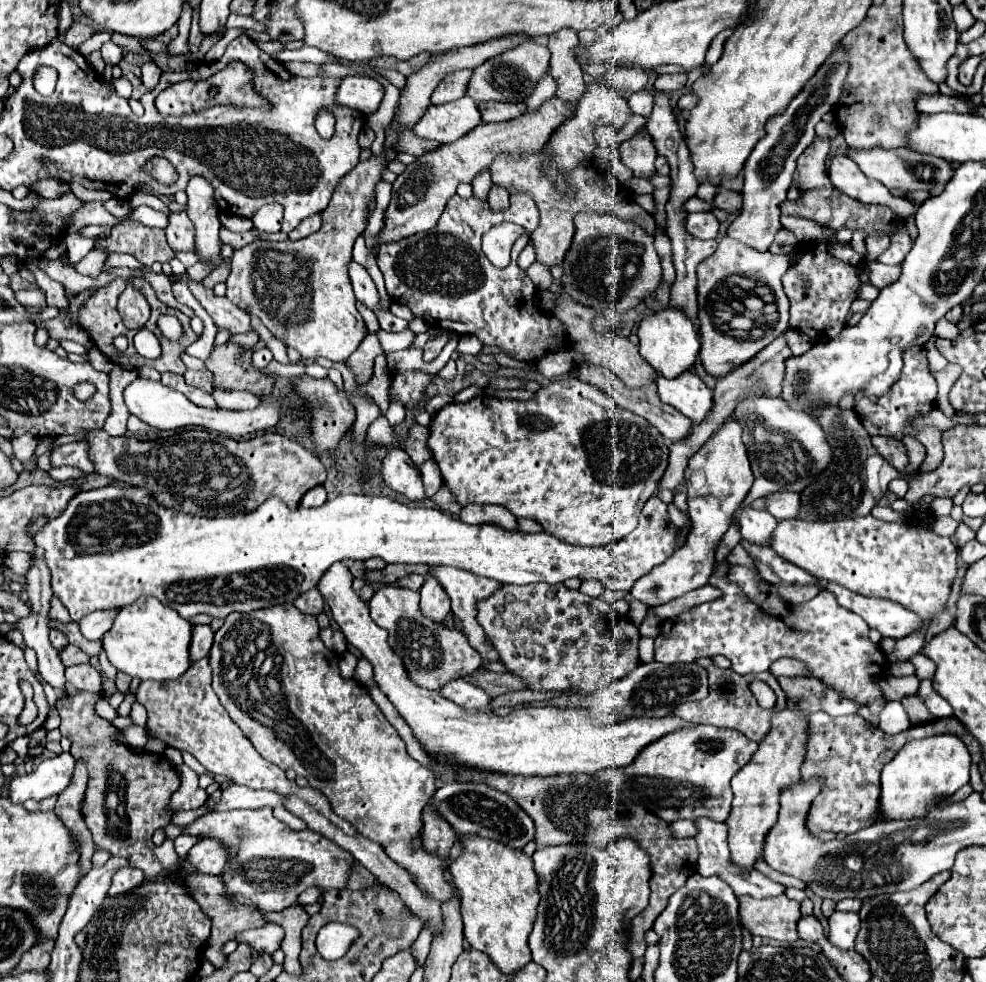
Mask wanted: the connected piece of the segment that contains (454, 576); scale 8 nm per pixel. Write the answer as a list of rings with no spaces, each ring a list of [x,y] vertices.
[[[432,566],[432,576],[446,588],[448,596],[452,598],[452,616],[454,616],[454,626],[468,638],[468,644],[480,654],[482,658],[482,664],[480,664],[480,670],[486,670],[490,662],[498,662],[500,656],[498,656],[498,650],[490,644],[490,640],[486,640],[486,634],[482,630],[482,626],[478,624],[476,620],[476,604],[480,600],[486,600],[490,598],[490,594],[494,594],[502,584],[498,584],[496,580],[486,580],[482,576],[474,576],[472,572],[462,572],[458,568],[442,568],[442,566]]]

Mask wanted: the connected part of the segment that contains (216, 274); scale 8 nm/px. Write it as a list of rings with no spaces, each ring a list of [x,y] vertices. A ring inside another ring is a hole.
[[[225,259],[224,263],[216,267],[203,281],[206,288],[214,288],[217,283],[225,282],[230,274],[230,259]]]

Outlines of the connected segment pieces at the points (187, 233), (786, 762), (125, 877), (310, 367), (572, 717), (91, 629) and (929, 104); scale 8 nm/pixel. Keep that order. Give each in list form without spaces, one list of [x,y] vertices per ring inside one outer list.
[[[186,212],[172,214],[170,226],[166,228],[166,238],[172,250],[194,250],[194,226],[190,224]]]
[[[798,706],[792,710],[780,710],[772,716],[772,728],[768,736],[762,738],[752,760],[732,778],[734,802],[730,816],[726,818],[728,826],[728,848],[730,862],[740,870],[752,870],[758,860],[762,860],[762,848],[766,832],[778,820],[778,804],[782,788],[788,788],[800,782],[800,766],[806,754],[808,740],[808,718]]]
[[[122,868],[112,878],[110,896],[116,896],[120,892],[128,892],[128,890],[136,888],[138,884],[142,884],[142,880],[144,880],[142,870],[138,870],[138,868]]]
[[[300,358],[300,364],[306,366],[306,374],[312,376],[312,378],[326,378],[326,376],[328,376],[328,370],[322,368],[320,364],[316,364],[314,360],[304,360],[304,358]]]
[[[338,562],[338,564],[332,564],[324,574],[322,574],[322,580],[318,582],[318,590],[320,590],[320,594],[324,596],[324,600],[326,600],[326,604],[330,606],[330,610],[332,610],[332,616],[334,616],[334,620],[338,622],[338,626],[340,626],[340,630],[342,630],[342,634],[346,636],[346,640],[352,644],[352,646],[356,646],[358,650],[360,650],[360,654],[374,666],[374,680],[378,682],[378,686],[380,686],[380,690],[388,696],[388,700],[394,704],[394,708],[400,712],[400,716],[408,722],[408,726],[412,728],[412,732],[414,732],[414,736],[416,736],[416,740],[422,744],[422,748],[426,750],[426,752],[430,752],[430,754],[436,754],[436,758],[440,760],[440,762],[444,762],[444,764],[450,764],[450,766],[470,766],[470,768],[480,768],[480,770],[490,770],[490,772],[502,772],[502,774],[522,774],[522,776],[554,776],[554,774],[580,774],[580,772],[588,772],[588,774],[592,774],[592,772],[598,772],[598,770],[610,770],[610,768],[626,768],[626,766],[630,766],[632,762],[634,762],[634,758],[642,752],[642,748],[646,748],[648,744],[652,744],[654,740],[658,740],[658,738],[662,738],[662,736],[666,736],[666,734],[670,734],[670,732],[676,732],[676,730],[680,730],[680,728],[686,728],[686,726],[694,726],[694,724],[686,724],[684,720],[680,720],[678,716],[664,716],[664,718],[628,718],[628,720],[618,720],[618,722],[610,722],[610,724],[594,724],[592,722],[592,716],[590,716],[590,712],[586,710],[586,708],[558,708],[558,706],[530,706],[530,708],[516,708],[514,712],[510,712],[510,714],[506,714],[506,716],[496,716],[494,712],[480,712],[480,710],[466,710],[466,708],[458,708],[454,702],[450,702],[450,700],[446,700],[446,698],[442,698],[442,694],[440,692],[428,692],[428,690],[424,690],[424,688],[418,688],[410,678],[408,678],[408,672],[404,670],[404,666],[402,666],[402,660],[390,650],[390,646],[386,644],[386,638],[388,638],[388,632],[384,630],[384,628],[380,628],[378,624],[374,624],[372,622],[372,618],[370,618],[370,612],[368,612],[368,604],[364,602],[364,600],[360,600],[360,596],[352,590],[352,574],[350,574],[350,570],[342,564],[342,562]]]
[[[118,608],[112,610],[98,610],[88,616],[84,616],[78,624],[86,640],[102,640],[102,636],[110,630],[114,624],[114,616],[118,614]]]
[[[934,94],[934,96],[920,96],[916,100],[916,108],[922,114],[938,114],[938,112],[958,112],[958,114],[968,114],[968,102],[944,96],[944,94]]]

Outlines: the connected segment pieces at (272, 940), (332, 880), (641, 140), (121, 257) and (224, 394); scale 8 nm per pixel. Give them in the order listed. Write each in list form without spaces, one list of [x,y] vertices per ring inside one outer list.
[[[268,922],[262,928],[246,930],[246,932],[240,932],[238,936],[234,936],[236,942],[244,942],[244,944],[252,946],[254,950],[262,952],[262,954],[264,952],[274,954],[280,948],[282,938],[284,938],[284,930],[278,924],[272,924],[272,922]]]
[[[272,808],[204,814],[186,828],[186,834],[202,834],[230,844],[230,860],[222,880],[236,902],[252,904],[262,912],[294,906],[298,894],[312,886],[320,892],[344,890],[354,866],[352,854],[338,844],[308,828],[300,832],[286,828],[274,818]]]
[[[638,130],[632,138],[624,140],[620,146],[622,152],[622,162],[634,172],[636,178],[650,178],[654,170],[654,160],[656,160],[656,148],[648,132]]]
[[[110,254],[108,258],[106,258],[106,262],[104,262],[104,270],[110,270],[110,268],[118,268],[118,266],[128,266],[128,268],[134,268],[134,270],[142,270],[142,268],[146,268],[146,266],[142,266],[134,256],[130,256],[130,254]]]
[[[214,390],[214,398],[224,410],[252,410],[262,402],[260,396],[246,390]]]

